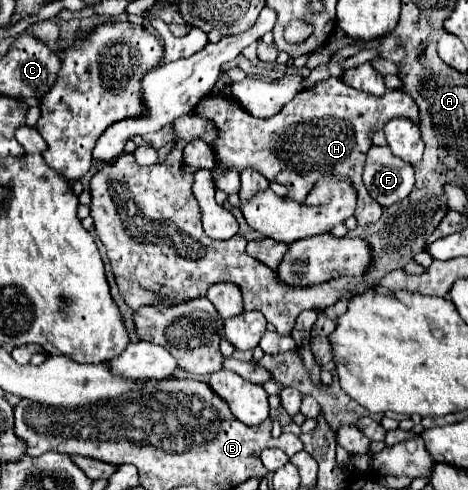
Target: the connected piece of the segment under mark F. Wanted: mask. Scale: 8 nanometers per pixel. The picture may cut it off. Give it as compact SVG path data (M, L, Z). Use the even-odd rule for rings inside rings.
M373 145L367 153L363 183L379 205L393 205L411 193L415 185L413 167L405 161L399 161L389 147Z

